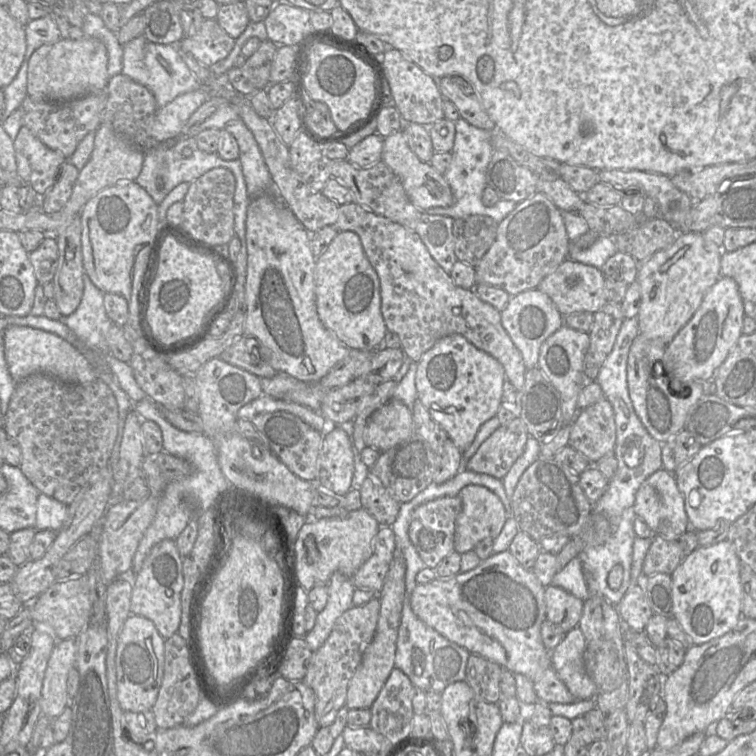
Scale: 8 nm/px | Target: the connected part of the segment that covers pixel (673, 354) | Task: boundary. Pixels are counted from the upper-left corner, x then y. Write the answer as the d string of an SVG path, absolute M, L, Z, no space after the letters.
M721 276L706 293L694 316L665 349L662 364L673 392L683 391L683 387L693 381L713 380L718 368L743 334L745 316L737 282L731 277Z

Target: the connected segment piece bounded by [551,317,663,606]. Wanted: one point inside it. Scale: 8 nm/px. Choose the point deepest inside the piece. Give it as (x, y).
(639, 455)

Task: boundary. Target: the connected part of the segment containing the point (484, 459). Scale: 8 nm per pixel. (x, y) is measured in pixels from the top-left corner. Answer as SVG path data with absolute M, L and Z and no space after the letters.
M520 417L501 425L465 463L465 469L503 479L523 454L529 433Z

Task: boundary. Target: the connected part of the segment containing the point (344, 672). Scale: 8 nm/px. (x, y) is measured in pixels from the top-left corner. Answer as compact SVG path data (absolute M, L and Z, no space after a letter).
M378 596L363 606L351 607L335 621L324 644L313 652L302 681L314 692L314 714L319 728L331 725L339 710L346 707L349 682L360 665L363 653L374 638L379 612Z

